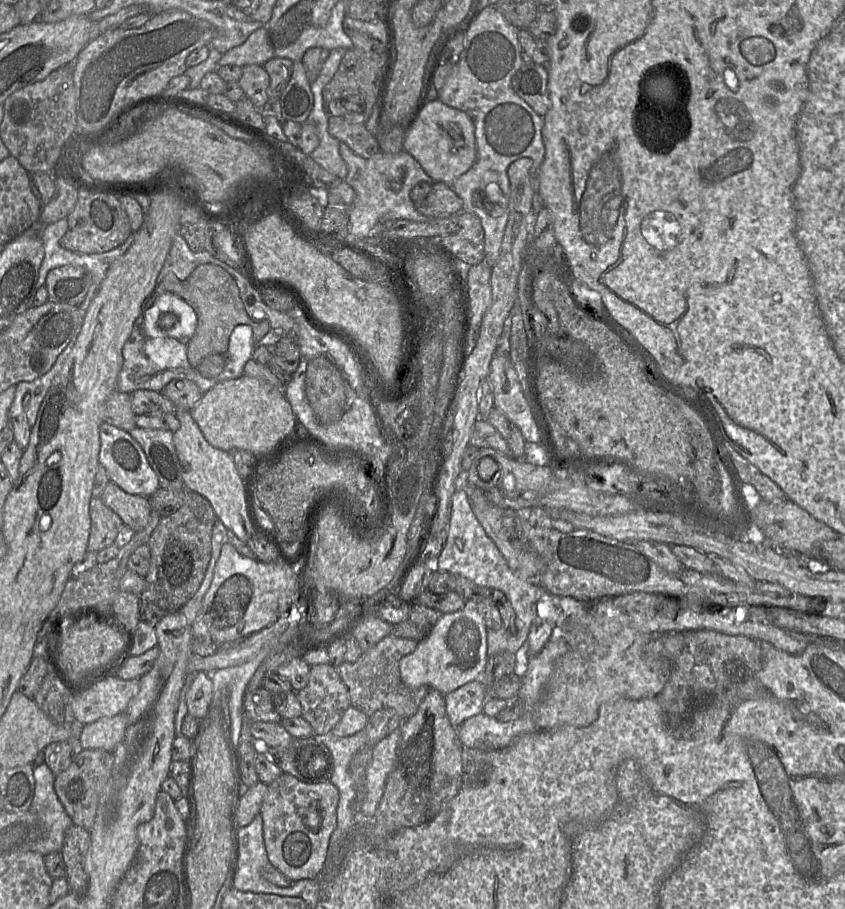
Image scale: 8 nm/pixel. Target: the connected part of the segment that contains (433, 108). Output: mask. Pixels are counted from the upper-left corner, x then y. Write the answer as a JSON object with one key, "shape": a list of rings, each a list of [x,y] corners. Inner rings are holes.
{"shape":[[[439,99],[424,105],[416,121],[404,134],[403,150],[409,153],[435,182],[447,185],[467,172],[477,159],[475,128],[471,118]]]}

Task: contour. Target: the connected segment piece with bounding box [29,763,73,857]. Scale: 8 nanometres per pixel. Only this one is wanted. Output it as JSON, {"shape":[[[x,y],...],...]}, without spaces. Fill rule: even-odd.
{"shape":[[[43,763],[33,768],[35,790],[29,811],[37,816],[42,836],[30,850],[43,857],[51,852],[60,852],[67,829],[73,825],[54,790],[54,774]]]}

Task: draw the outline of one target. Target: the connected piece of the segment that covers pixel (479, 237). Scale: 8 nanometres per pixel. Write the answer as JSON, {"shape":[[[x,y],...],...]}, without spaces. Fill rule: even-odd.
{"shape":[[[461,211],[457,215],[457,230],[436,242],[451,258],[460,259],[470,266],[484,260],[484,230],[473,213]]]}

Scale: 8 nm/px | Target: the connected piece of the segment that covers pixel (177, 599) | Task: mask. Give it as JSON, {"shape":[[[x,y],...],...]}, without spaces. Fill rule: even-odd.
{"shape":[[[188,491],[184,504],[173,514],[162,517],[147,543],[151,560],[144,578],[146,588],[139,596],[140,620],[156,625],[164,616],[179,611],[199,589],[211,559],[211,539],[216,514],[210,502],[198,493]]]}

